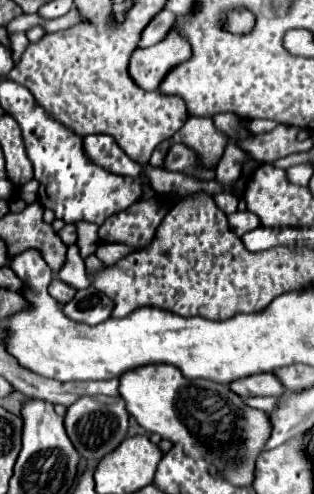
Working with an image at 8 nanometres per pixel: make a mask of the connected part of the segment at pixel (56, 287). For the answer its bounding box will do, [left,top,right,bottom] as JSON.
[48,278,76,304]

